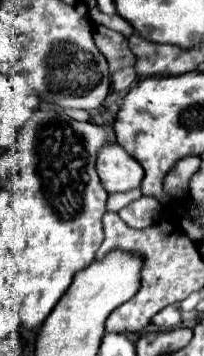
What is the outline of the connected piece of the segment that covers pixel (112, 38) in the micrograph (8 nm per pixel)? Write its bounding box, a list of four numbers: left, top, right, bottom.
[93,26,137,72]

